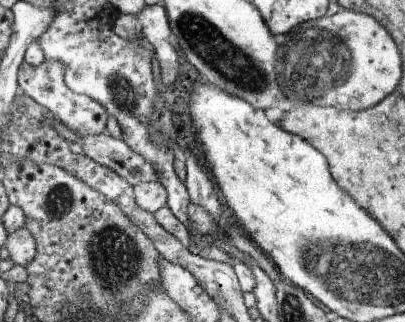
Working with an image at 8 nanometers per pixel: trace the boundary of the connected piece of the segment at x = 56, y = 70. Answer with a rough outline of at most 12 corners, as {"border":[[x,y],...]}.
{"border":[[60,62],[22,64],[19,89],[79,137],[106,132],[107,109],[73,92]]}

